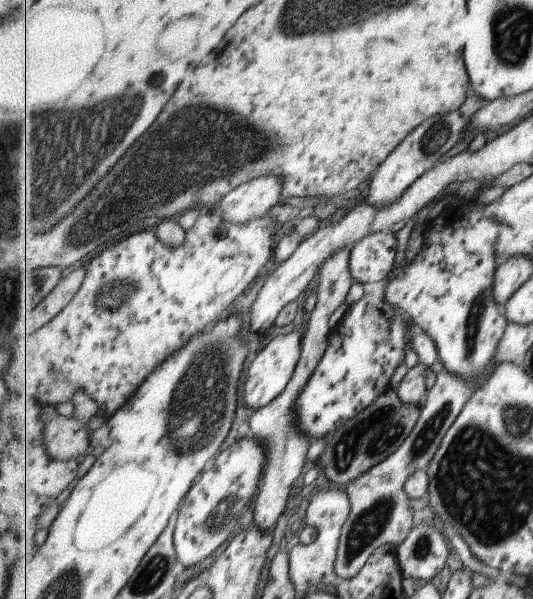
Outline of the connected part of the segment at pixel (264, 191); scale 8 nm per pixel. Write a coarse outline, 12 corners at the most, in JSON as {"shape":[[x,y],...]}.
{"shape":[[252,178],[213,210],[224,224],[244,223],[279,204],[285,179]]}

